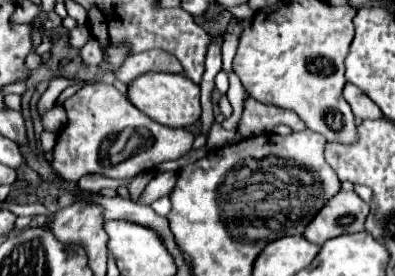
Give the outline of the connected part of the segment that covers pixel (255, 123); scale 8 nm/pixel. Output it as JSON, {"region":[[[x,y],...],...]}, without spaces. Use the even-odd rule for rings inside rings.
{"region":[[[247,98],[243,118],[239,120],[235,130],[239,134],[243,134],[245,138],[249,138],[249,136],[271,132],[273,126],[277,126],[277,124],[287,124],[295,132],[307,128],[305,122],[301,122],[301,118],[297,118],[297,114],[293,114],[291,110],[277,108],[273,104],[261,104],[253,98]]]}

